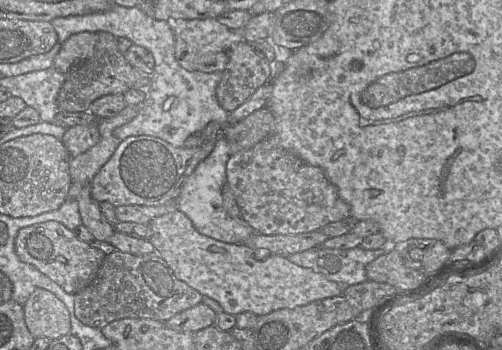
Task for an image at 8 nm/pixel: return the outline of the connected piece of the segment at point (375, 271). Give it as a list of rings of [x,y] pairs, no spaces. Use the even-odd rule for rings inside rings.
[[[393,249],[384,252],[366,267],[368,280],[388,283],[398,289],[396,292],[412,292],[423,284],[425,274],[421,269],[405,265],[399,253]]]

